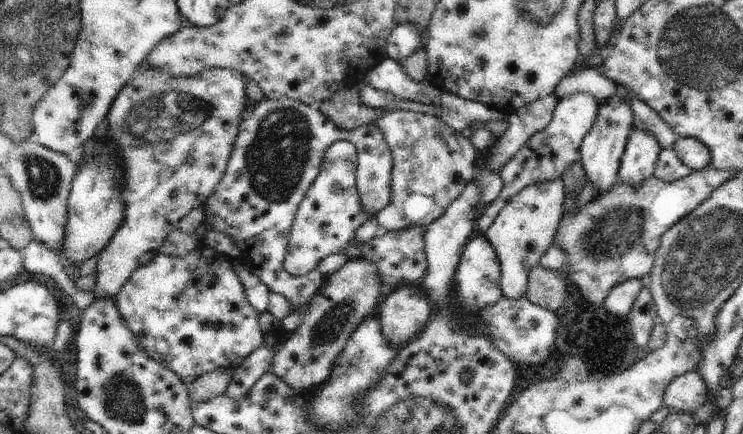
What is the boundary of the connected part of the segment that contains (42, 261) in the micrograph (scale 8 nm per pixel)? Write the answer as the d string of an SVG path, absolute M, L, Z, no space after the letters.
M32 239L21 253L25 270L30 273L42 273L53 278L74 298L74 302L80 310L86 311L93 304L95 300L93 290L87 293L76 288L73 273L64 263L60 262L61 256L55 250L47 248L46 245L39 243L39 240Z

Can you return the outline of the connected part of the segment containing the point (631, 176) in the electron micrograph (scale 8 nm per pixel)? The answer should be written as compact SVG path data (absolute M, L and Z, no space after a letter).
M632 130L620 161L618 180L631 185L648 180L653 175L655 162L662 149L653 132Z

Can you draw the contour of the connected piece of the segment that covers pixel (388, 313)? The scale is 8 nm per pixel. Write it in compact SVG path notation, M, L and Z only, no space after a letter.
M418 284L396 287L380 300L377 314L384 336L396 346L404 344L431 321L432 306Z

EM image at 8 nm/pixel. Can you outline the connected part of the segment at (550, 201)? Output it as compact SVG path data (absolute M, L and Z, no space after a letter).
M561 176L551 181L528 185L504 205L492 226L483 234L498 257L504 297L519 299L527 293L529 272L539 264L540 258L553 244L563 217L566 193Z

